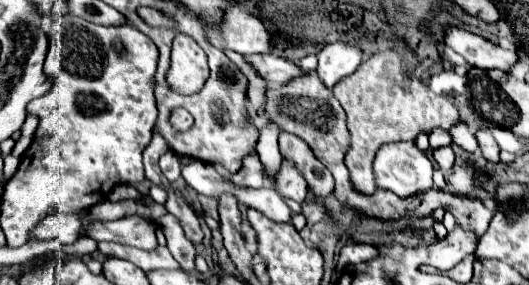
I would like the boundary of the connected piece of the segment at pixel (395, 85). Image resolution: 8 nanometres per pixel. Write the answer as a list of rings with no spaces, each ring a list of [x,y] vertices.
[[[386,50],[370,56],[354,74],[342,78],[342,82],[338,82],[332,92],[346,110],[348,130],[352,134],[350,152],[346,154],[346,166],[352,174],[356,190],[364,194],[374,194],[378,188],[374,186],[372,162],[382,144],[414,140],[416,134],[432,132],[438,126],[448,130],[460,118],[452,96],[434,94],[420,78],[410,76],[396,50]]]

